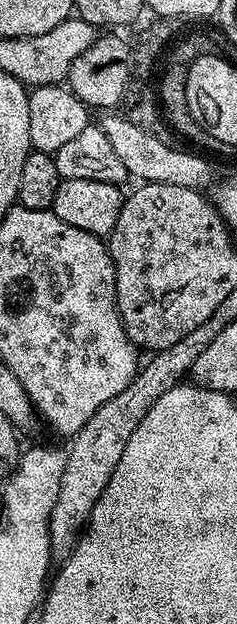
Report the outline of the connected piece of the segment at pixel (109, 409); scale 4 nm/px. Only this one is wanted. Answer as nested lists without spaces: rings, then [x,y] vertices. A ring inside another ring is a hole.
[[[203,324],[184,336],[181,342],[153,353],[147,364],[145,361],[132,384],[120,392],[119,396],[114,396],[107,404],[102,405],[84,428],[71,439],[67,449],[65,471],[61,476],[60,493],[50,517],[50,549],[55,559],[65,559],[73,550],[87,522],[90,521],[92,508],[107,487],[116,464],[124,454],[124,447],[139,427],[140,420],[160,396],[185,379],[184,374],[187,375],[193,369],[197,357],[218,335],[214,332],[214,326]]]

